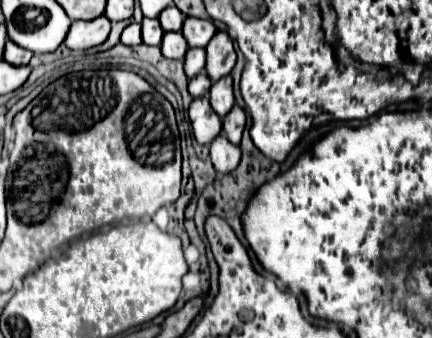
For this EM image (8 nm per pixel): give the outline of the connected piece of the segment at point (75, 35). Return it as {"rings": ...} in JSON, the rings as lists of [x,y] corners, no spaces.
{"rings":[[[98,16],[90,22],[72,22],[72,28],[64,40],[70,50],[88,50],[92,46],[102,44],[110,34],[110,20],[106,16]]]}

